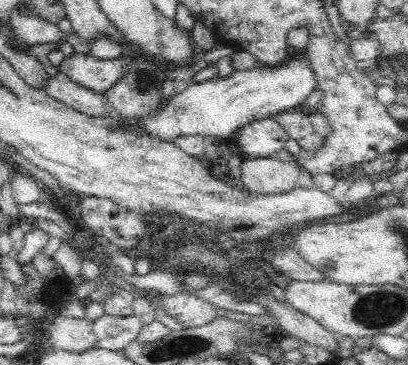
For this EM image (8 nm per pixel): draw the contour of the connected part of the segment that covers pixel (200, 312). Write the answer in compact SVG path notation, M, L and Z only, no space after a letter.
M161 294L160 301L165 312L187 329L203 326L216 317L216 307L193 294Z

